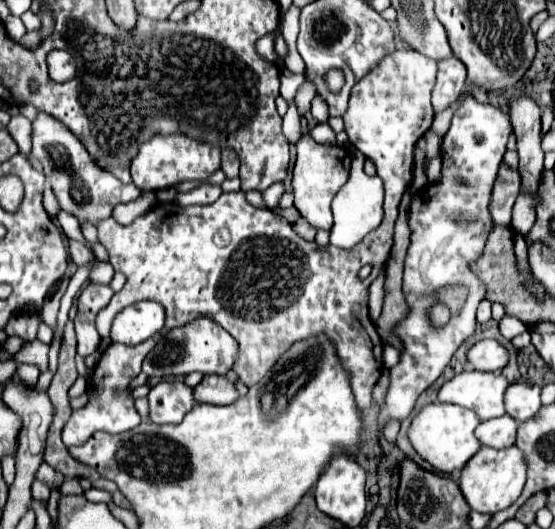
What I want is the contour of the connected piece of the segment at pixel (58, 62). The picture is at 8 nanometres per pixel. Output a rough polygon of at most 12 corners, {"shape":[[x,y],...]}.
{"shape":[[66,50],[47,56],[48,74],[68,82],[76,74],[76,62]]}

